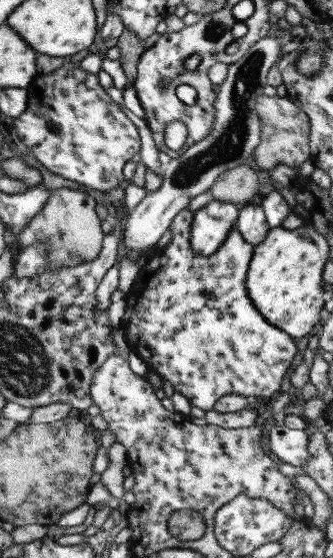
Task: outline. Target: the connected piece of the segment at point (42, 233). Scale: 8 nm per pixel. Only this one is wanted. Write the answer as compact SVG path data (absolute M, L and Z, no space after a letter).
M60 188L49 192L46 204L22 227L17 242L25 247L36 241L44 241L49 247L48 268L73 267L94 261L100 253L103 240L100 220L94 213L95 201L87 192Z

